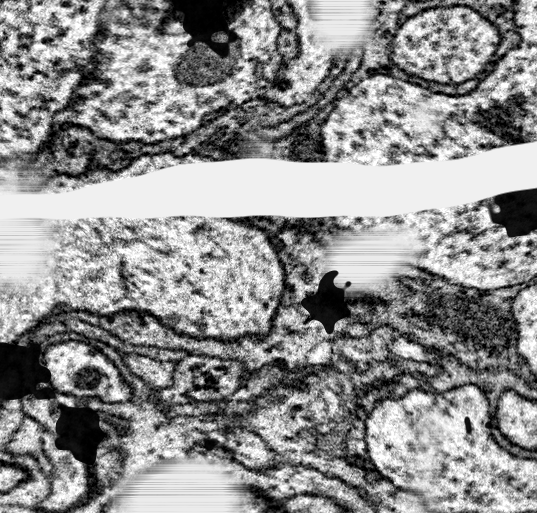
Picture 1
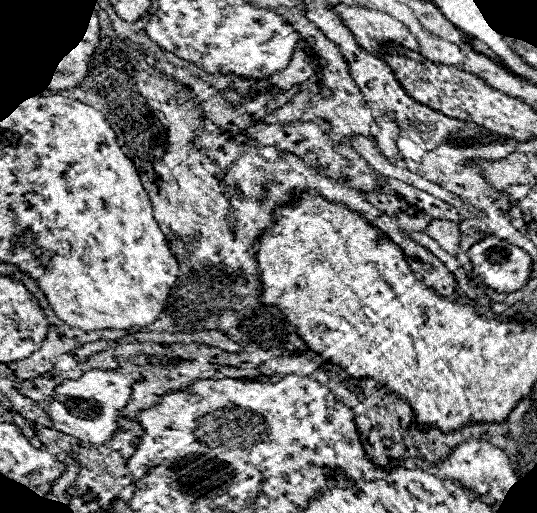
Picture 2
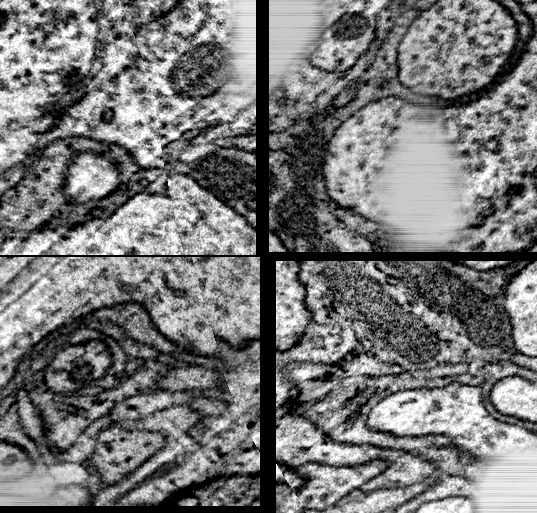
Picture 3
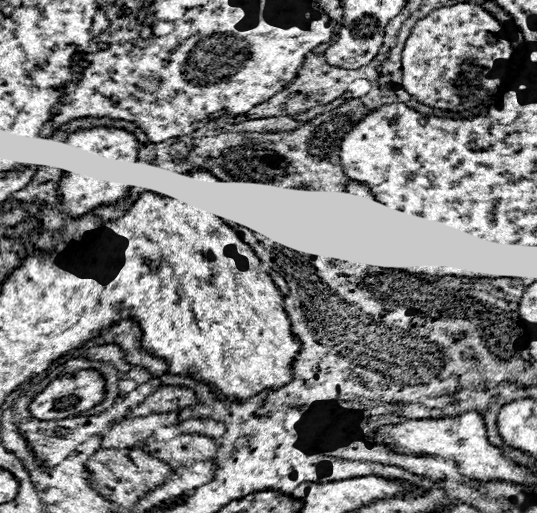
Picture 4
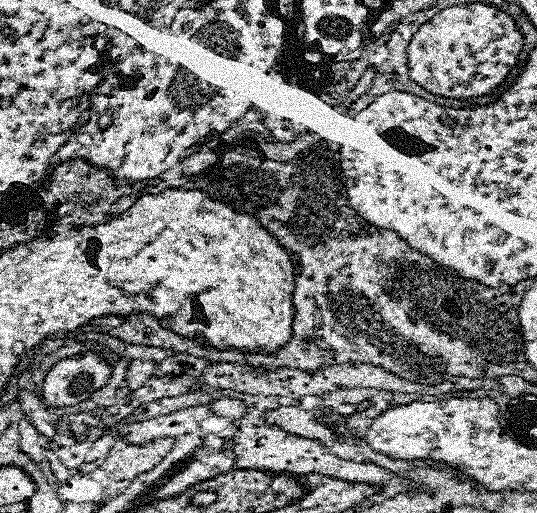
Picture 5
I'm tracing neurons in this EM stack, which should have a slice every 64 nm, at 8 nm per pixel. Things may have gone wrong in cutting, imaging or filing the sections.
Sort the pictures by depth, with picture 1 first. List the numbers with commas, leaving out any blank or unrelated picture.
1, 2, 5, 3, 4

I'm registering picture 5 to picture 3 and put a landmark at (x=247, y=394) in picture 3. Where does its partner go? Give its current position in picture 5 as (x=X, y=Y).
(x=268, y=412)

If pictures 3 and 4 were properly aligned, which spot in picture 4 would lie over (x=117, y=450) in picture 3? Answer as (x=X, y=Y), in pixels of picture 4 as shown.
(x=107, y=475)

